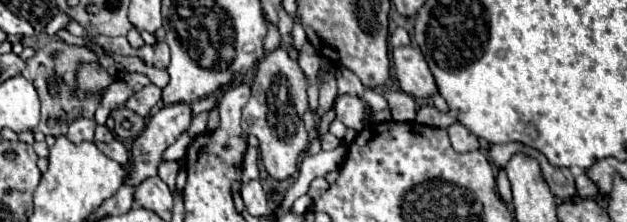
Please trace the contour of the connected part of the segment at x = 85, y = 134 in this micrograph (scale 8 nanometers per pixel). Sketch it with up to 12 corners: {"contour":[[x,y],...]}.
{"contour":[[77,118],[67,132],[75,144],[93,140],[97,122]]}

